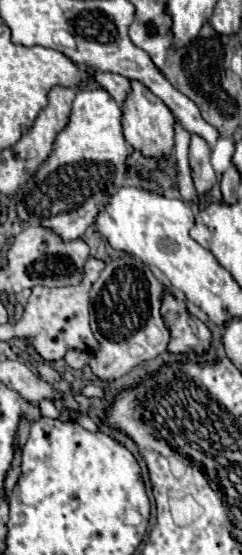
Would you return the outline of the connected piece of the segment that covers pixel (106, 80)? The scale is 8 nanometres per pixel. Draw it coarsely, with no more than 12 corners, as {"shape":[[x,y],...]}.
{"shape":[[91,70],[97,84],[121,104],[129,80],[113,72]]}

